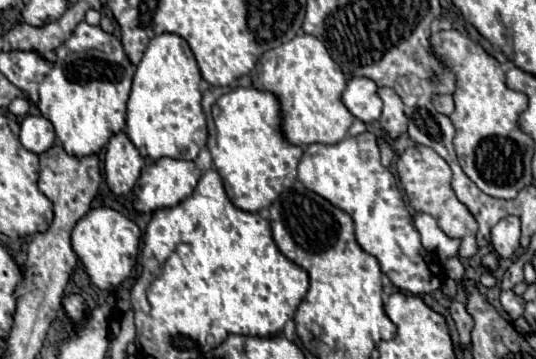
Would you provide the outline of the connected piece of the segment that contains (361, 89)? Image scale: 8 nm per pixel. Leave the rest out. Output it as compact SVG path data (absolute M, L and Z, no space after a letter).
M351 78L343 92L343 104L365 124L375 122L381 116L381 98L377 94L377 84L371 78Z

